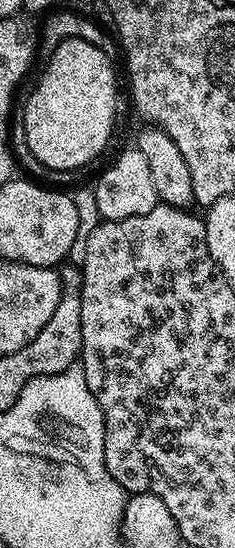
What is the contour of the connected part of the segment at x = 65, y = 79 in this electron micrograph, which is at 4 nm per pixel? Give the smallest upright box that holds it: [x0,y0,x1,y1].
[23,39,117,170]

